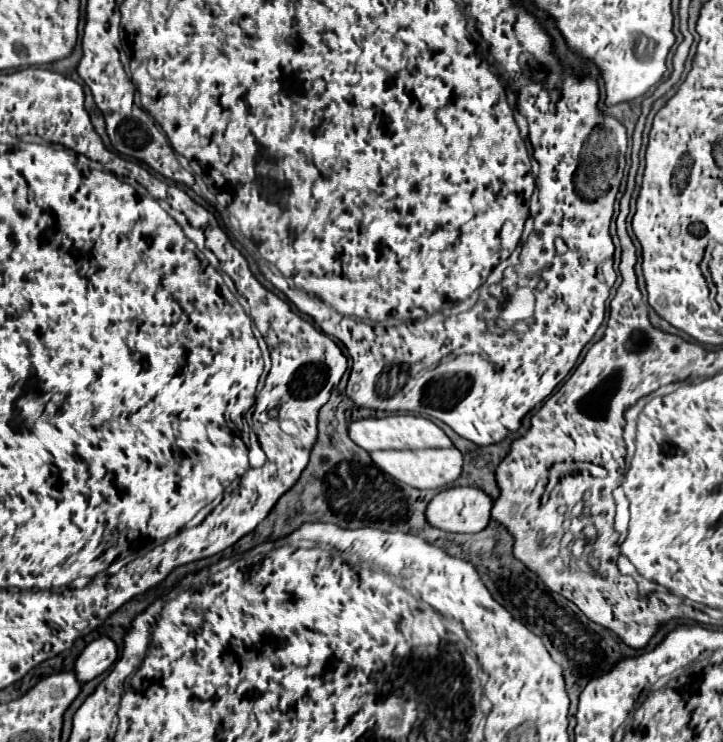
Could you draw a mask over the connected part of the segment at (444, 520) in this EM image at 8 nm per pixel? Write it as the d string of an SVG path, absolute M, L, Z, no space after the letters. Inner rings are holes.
M453 486L427 506L427 520L447 532L481 532L491 522L493 498L479 488Z

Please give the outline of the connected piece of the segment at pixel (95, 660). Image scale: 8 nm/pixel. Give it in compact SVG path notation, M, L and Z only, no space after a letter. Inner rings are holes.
M109 636L91 640L75 662L75 672L81 682L89 682L103 674L117 658L117 648Z

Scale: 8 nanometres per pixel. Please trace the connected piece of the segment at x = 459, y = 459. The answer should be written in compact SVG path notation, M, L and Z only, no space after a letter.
M443 448L443 450L387 450L387 452L371 452L373 462L391 474L395 480L415 486L419 490L431 488L445 488L453 484L463 472L463 452L457 448Z

